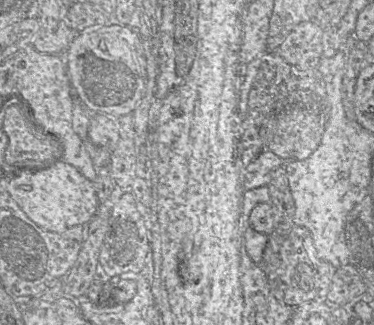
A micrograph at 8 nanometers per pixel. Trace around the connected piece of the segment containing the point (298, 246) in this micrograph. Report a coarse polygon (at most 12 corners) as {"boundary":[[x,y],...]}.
{"boundary":[[309,231],[268,235],[264,271],[277,300],[318,298],[321,261]]}

